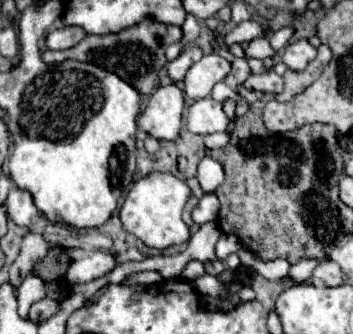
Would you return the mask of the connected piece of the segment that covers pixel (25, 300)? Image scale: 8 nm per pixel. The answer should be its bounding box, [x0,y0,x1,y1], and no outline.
[17,274,45,318]

